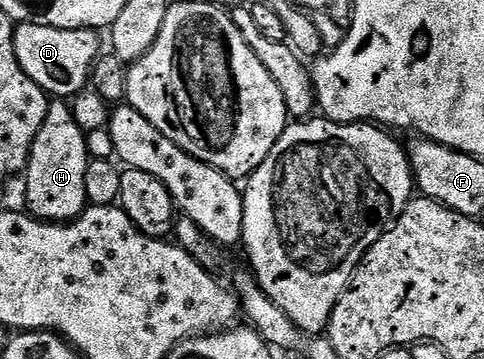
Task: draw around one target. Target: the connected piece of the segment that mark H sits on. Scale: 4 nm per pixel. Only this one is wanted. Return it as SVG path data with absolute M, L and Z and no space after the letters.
M64 100L49 101L46 120L42 128L38 128L38 136L34 136L34 144L30 148L26 175L28 179L24 182L24 198L28 201L27 213L34 218L39 218L42 222L72 222L83 214L89 205L86 196L86 168L90 159L86 148L86 133L75 122L75 112L73 107Z

